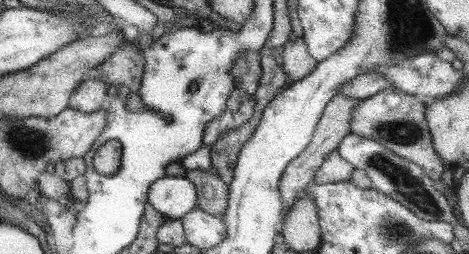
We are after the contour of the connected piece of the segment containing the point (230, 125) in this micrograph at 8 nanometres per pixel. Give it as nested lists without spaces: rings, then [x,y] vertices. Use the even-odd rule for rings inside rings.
[[[234,88],[221,116],[210,120],[203,131],[202,144],[210,147],[234,128],[245,124],[253,114],[254,97]]]

